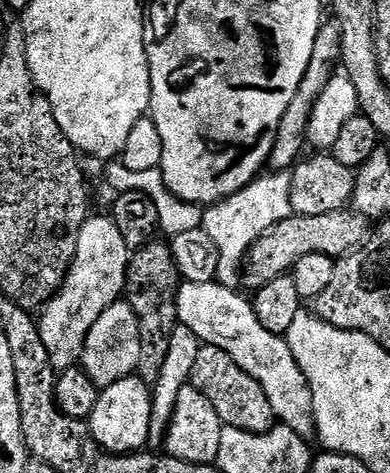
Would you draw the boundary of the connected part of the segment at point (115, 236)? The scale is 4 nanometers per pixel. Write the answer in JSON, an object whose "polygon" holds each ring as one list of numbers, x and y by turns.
{"polygon":[[111,216,88,217,81,228,81,236,77,236,77,252,63,287,51,297,37,318,45,352,49,352,49,360,56,371,68,370,82,359,83,345,93,324,97,324,105,308,120,301,127,289,127,268,131,259,125,239]]}

